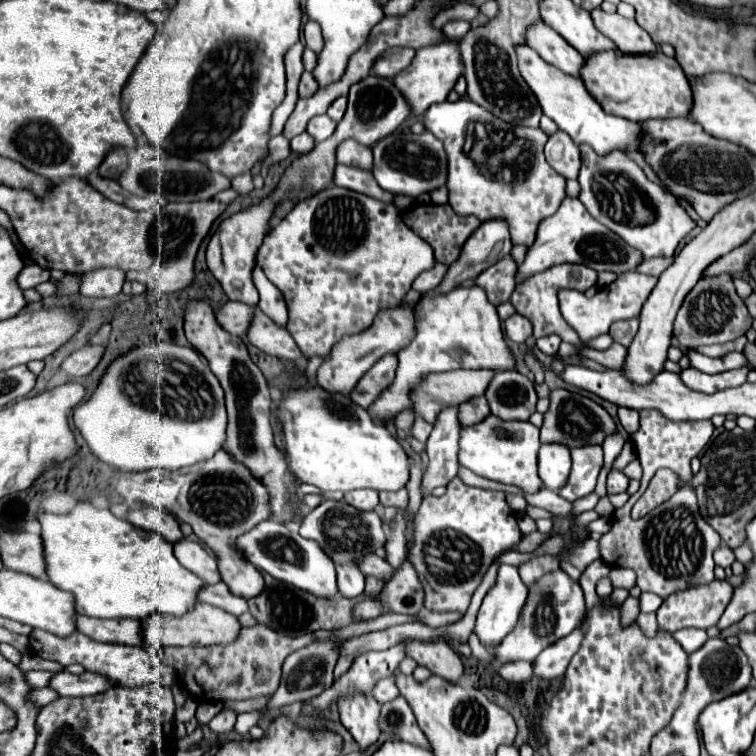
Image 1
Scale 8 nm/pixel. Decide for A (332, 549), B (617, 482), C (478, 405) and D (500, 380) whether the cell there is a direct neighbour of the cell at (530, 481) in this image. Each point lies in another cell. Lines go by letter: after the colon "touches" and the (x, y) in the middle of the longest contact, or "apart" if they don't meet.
A: apart
B: apart
C: touches (476, 422)
D: touches (508, 419)

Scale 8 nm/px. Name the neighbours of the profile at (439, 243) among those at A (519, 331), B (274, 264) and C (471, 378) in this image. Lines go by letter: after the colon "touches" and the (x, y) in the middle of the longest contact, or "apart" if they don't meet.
A: apart
B: touches (419, 236)
C: apart

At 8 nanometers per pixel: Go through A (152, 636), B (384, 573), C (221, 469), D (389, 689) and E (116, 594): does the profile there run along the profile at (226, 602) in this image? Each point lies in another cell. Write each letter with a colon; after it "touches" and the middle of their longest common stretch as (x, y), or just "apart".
A: touches (219, 608)
B: apart
C: touches (232, 592)
D: apart
E: touches (201, 591)

